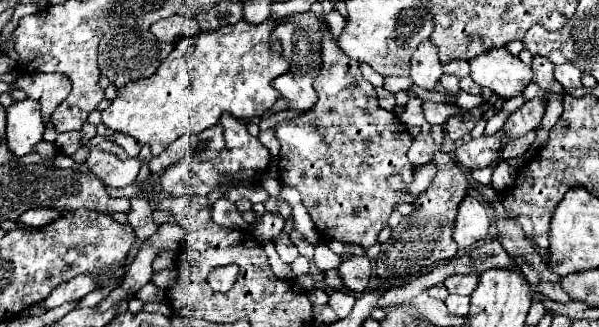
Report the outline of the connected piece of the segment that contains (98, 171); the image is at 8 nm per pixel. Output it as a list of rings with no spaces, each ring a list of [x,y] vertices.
[[[91,148],[85,164],[109,188],[123,188],[123,186],[135,184],[135,178],[141,166],[139,158],[121,160],[115,154],[105,152],[101,148]]]

